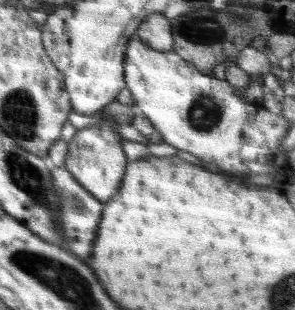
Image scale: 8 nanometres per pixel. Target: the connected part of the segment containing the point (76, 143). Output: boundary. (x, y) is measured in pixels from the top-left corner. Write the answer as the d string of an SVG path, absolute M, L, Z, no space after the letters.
M103 119L94 127L77 130L67 143L68 156L64 167L96 200L108 202L121 188L129 161L122 151L122 136L114 131L113 120Z

